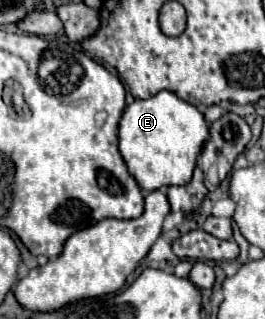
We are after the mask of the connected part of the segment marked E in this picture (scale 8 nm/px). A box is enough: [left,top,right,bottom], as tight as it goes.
[119,91,209,191]

